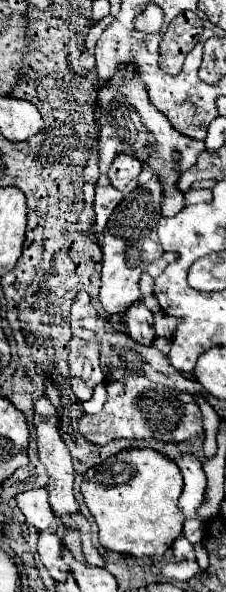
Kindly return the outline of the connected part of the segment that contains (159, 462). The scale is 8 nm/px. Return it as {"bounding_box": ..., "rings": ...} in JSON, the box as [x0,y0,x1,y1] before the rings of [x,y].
{"bounding_box":[81,449,185,557],"rings":[[[125,449],[107,461],[91,467],[81,483],[85,505],[99,527],[103,547],[143,557],[163,555],[183,533],[185,517],[177,509],[183,491],[183,477],[175,461],[155,449]]]}

